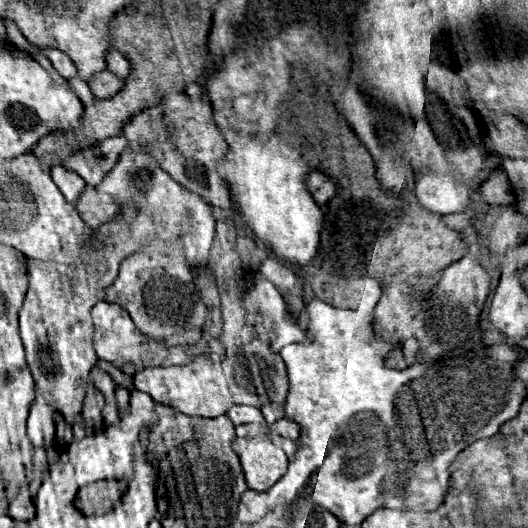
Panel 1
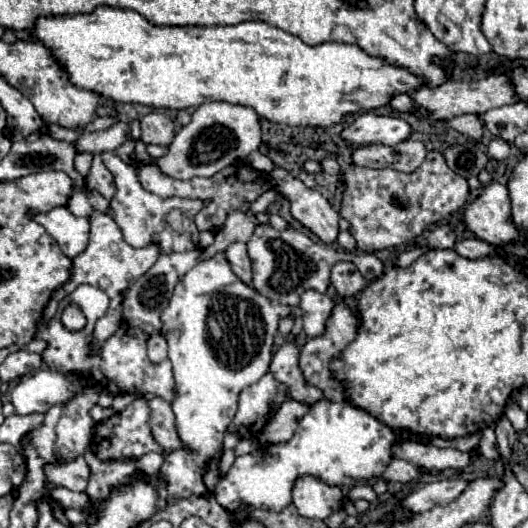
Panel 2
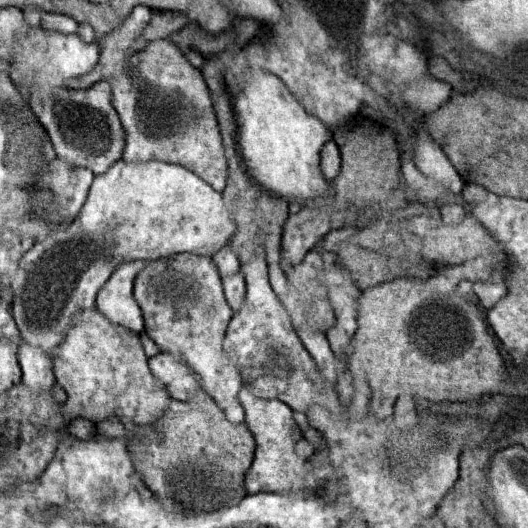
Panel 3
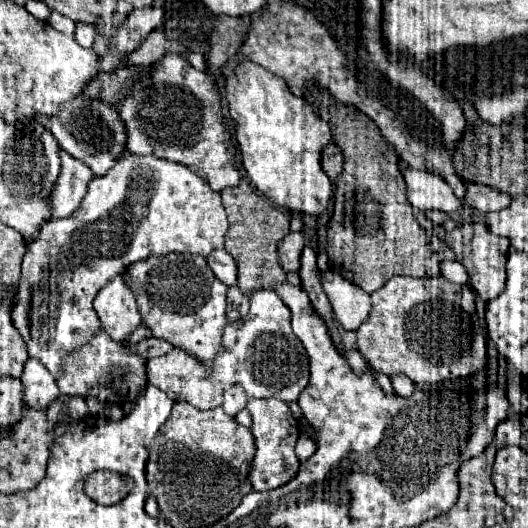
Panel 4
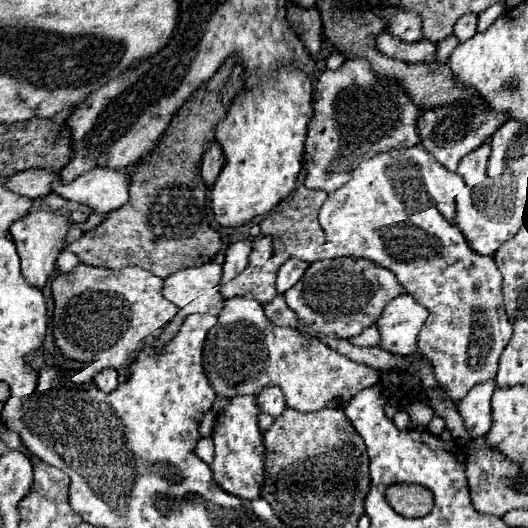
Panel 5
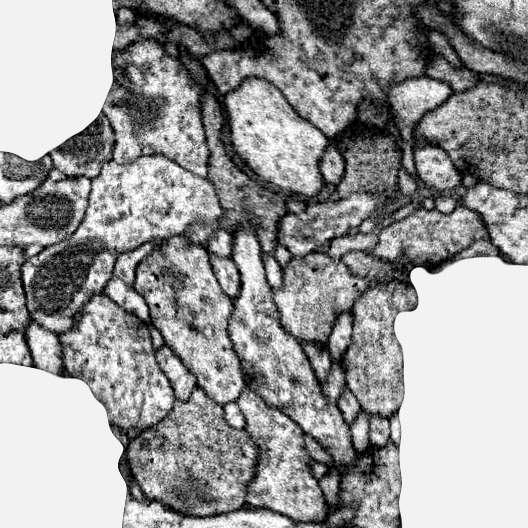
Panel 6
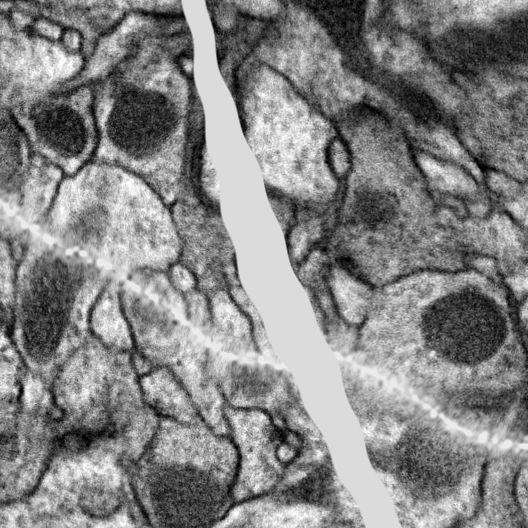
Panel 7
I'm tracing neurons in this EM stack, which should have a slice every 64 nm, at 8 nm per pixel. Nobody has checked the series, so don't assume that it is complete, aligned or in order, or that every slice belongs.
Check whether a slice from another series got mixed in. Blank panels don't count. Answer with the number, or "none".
2

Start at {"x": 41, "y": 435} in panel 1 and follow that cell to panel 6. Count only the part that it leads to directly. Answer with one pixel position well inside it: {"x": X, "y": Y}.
{"x": 46, "y": 347}

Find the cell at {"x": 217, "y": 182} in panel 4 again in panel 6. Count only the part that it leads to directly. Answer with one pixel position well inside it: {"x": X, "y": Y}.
{"x": 154, "y": 108}

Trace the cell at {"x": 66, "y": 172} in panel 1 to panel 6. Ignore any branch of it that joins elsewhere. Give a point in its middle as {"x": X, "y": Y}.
{"x": 48, "y": 218}

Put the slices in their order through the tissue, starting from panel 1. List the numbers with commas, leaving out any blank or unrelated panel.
1, 5, 4, 7, 3, 6

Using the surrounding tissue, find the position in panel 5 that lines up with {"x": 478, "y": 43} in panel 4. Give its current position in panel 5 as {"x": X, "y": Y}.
{"x": 72, "y": 35}

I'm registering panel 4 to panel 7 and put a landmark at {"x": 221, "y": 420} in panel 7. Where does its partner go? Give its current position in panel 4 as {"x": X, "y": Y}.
{"x": 238, "y": 408}

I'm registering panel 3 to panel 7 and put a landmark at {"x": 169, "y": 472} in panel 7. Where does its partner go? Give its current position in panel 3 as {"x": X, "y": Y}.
{"x": 181, "y": 457}

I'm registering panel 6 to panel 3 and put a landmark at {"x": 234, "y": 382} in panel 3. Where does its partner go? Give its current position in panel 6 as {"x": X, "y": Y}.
{"x": 236, "y": 387}

